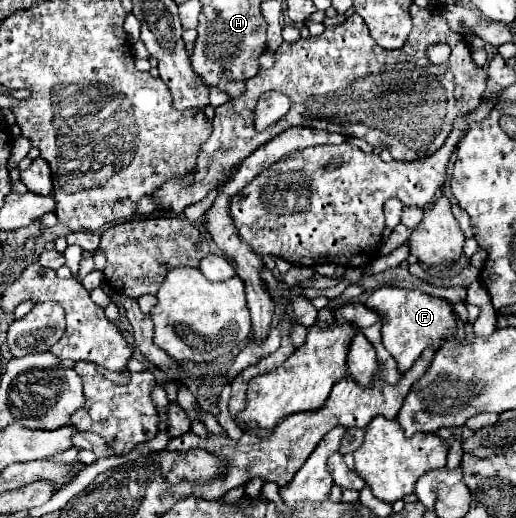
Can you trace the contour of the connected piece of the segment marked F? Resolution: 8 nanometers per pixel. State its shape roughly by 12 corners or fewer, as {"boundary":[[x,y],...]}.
{"boundary":[[383,286],[383,346],[407,372],[427,346],[455,334],[449,302]]}

